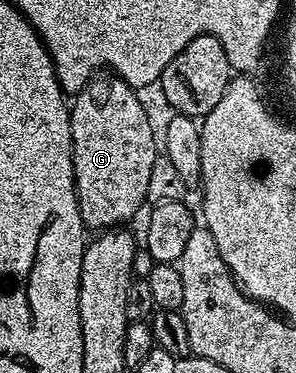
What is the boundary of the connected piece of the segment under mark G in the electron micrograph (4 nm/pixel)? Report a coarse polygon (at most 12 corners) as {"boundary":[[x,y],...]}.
{"boundary":[[119,77],[69,109],[84,226],[148,204],[157,129]]}

